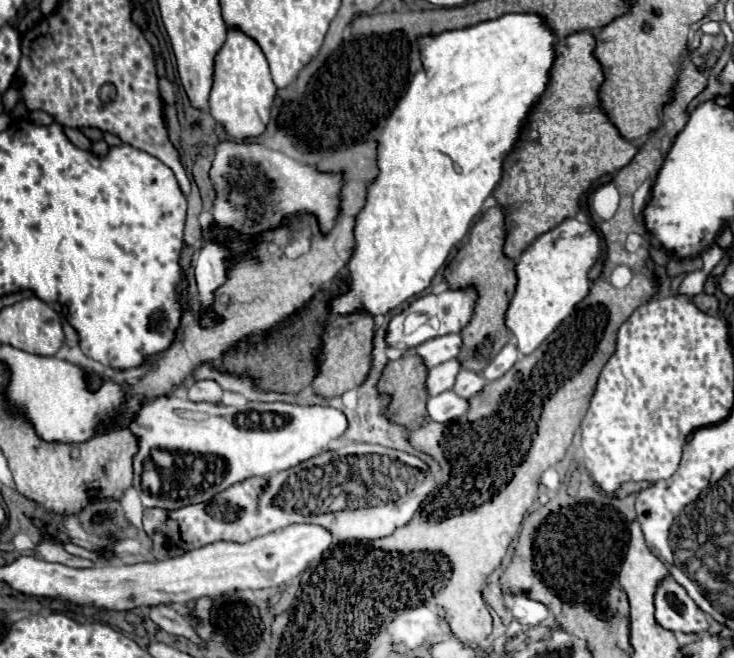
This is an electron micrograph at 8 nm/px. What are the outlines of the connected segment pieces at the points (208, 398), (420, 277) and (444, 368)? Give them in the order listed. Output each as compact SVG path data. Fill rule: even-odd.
M199 380L193 382L187 390L187 398L193 402L211 402L211 404L221 404L223 390L219 388L217 382L213 380Z
M503 14L497 20L485 20L479 22L475 26L469 28L459 28L459 30L445 30L441 34L425 34L419 36L419 54L421 54L421 62L423 62L423 70L419 70L405 96L399 100L397 108L393 110L393 114L389 115L389 120L383 128L383 132L371 140L377 142L377 166L379 166L379 174L375 176L373 182L367 184L367 198L365 198L365 206L361 208L361 212L355 216L355 228L353 228L353 238L355 238L355 246L353 246L353 254L349 258L347 264L347 274L343 276L343 282L347 284L347 292L333 296L329 302L329 312L337 314L337 316L349 316L355 312L367 312L371 316L379 316L379 314L387 314L389 310L393 310L395 306L399 306L401 302L409 300L415 294L421 294L433 280L433 276L437 274L437 270L443 266L443 262L447 260L451 248L455 248L463 236L469 232L473 218L481 212L481 204L485 202L485 198L493 192L493 188L499 184L501 180L501 164L503 160L511 154L519 132L527 120L529 110L537 104L537 100L541 98L541 94L545 92L545 86L549 82L549 68L553 64L555 58L555 46L557 38L555 34L545 26L543 18L537 14Z
M449 360L449 362L443 362L443 364L435 366L435 368L431 368L427 372L427 380L425 380L427 394L437 396L437 394L441 394L445 390L451 390L459 370L461 370L461 364L457 360Z

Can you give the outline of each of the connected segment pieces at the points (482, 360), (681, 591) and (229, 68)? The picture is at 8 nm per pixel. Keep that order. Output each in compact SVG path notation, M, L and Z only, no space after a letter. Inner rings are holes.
M495 206L489 208L471 228L467 244L463 244L457 252L457 256L447 264L443 278L449 284L451 290L461 290L473 286L477 290L477 302L475 312L471 316L471 322L463 332L459 332L463 340L463 352L459 352L457 360L463 364L463 368L481 374L485 366L491 362L491 358L511 340L511 330L505 326L505 310L509 306L509 300L515 292L515 272L513 272L513 260L505 258L503 254L503 242L505 242L505 224L503 224L503 208Z
M673 576L661 580L655 592L655 622L671 632L705 632L709 628L707 614Z
M229 28L223 48L215 54L215 72L209 96L213 118L221 122L227 134L235 140L255 138L265 130L269 122L269 110L275 92L277 88L271 80L269 64L259 44L251 40L251 36L247 36L245 32L239 32L239 28Z

